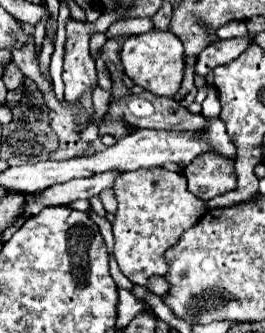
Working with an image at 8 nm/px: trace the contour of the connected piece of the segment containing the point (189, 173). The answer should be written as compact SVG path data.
M205 152L197 156L197 160L193 160L185 168L189 192L207 202L223 192L233 190L237 186L233 166L235 160L229 160L215 152Z

